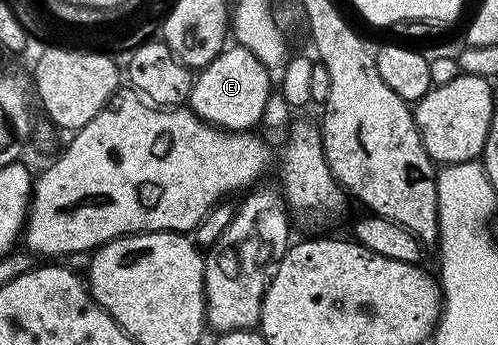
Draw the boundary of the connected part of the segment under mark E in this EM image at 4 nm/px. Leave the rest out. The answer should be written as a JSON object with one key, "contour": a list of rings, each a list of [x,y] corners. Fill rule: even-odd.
{"contour":[[[232,43],[222,50],[205,69],[195,74],[187,104],[209,125],[217,129],[252,131],[263,122],[266,99],[274,92],[270,70],[246,47]]]}

